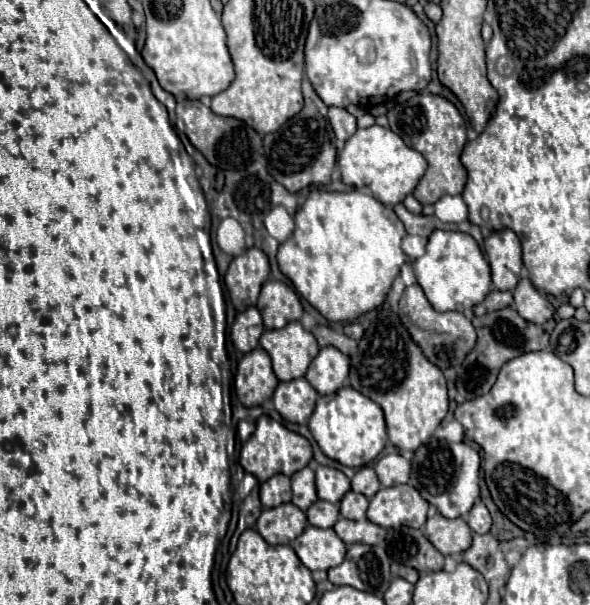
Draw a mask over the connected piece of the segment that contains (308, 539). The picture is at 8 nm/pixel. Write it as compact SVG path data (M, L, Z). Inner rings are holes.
M308 527L300 537L296 537L290 547L296 551L298 559L310 569L330 569L344 561L346 545L334 533L334 529Z

